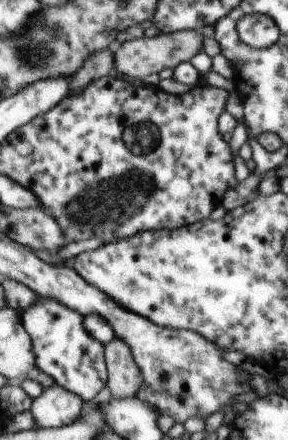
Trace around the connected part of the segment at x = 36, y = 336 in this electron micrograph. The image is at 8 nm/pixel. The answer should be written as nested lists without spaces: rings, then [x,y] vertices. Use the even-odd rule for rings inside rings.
[[[37,295],[37,302],[22,313],[24,325],[36,344],[38,368],[52,376],[56,383],[81,395],[85,401],[95,400],[110,381],[106,345],[89,332],[85,314],[65,306],[57,298]]]

